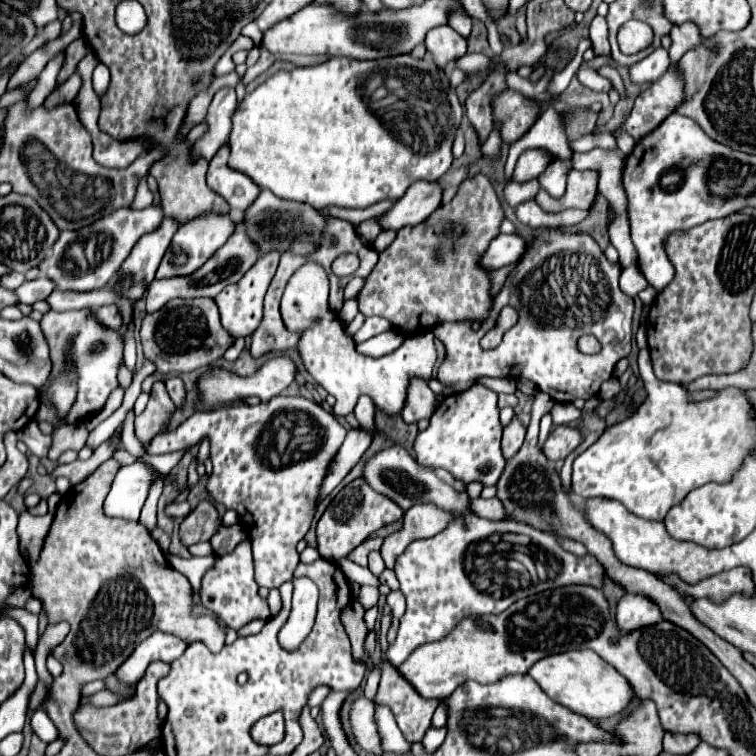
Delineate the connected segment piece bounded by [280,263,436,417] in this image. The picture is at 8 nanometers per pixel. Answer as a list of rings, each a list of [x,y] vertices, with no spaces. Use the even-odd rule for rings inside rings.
[[[306,263],[292,275],[282,297],[280,313],[286,329],[300,335],[296,349],[302,357],[304,369],[336,399],[334,415],[352,413],[360,395],[368,395],[378,411],[390,417],[400,415],[406,405],[410,379],[422,379],[426,383],[432,379],[432,367],[436,361],[432,331],[404,339],[396,351],[378,359],[356,351],[354,339],[346,333],[344,321],[336,317],[328,305],[328,277],[318,263]]]

